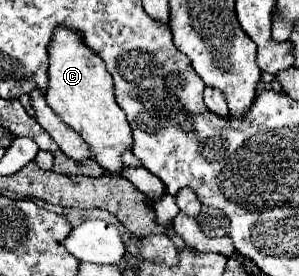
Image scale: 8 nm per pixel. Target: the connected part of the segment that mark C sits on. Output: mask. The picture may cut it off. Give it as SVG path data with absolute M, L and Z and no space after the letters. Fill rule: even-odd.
M57 29L49 43L49 89L45 99L65 125L81 133L93 159L111 175L121 175L121 169L125 167L121 153L129 151L133 145L131 127L125 113L115 103L113 79L105 71L101 57L91 53L77 33L69 33L67 29Z

